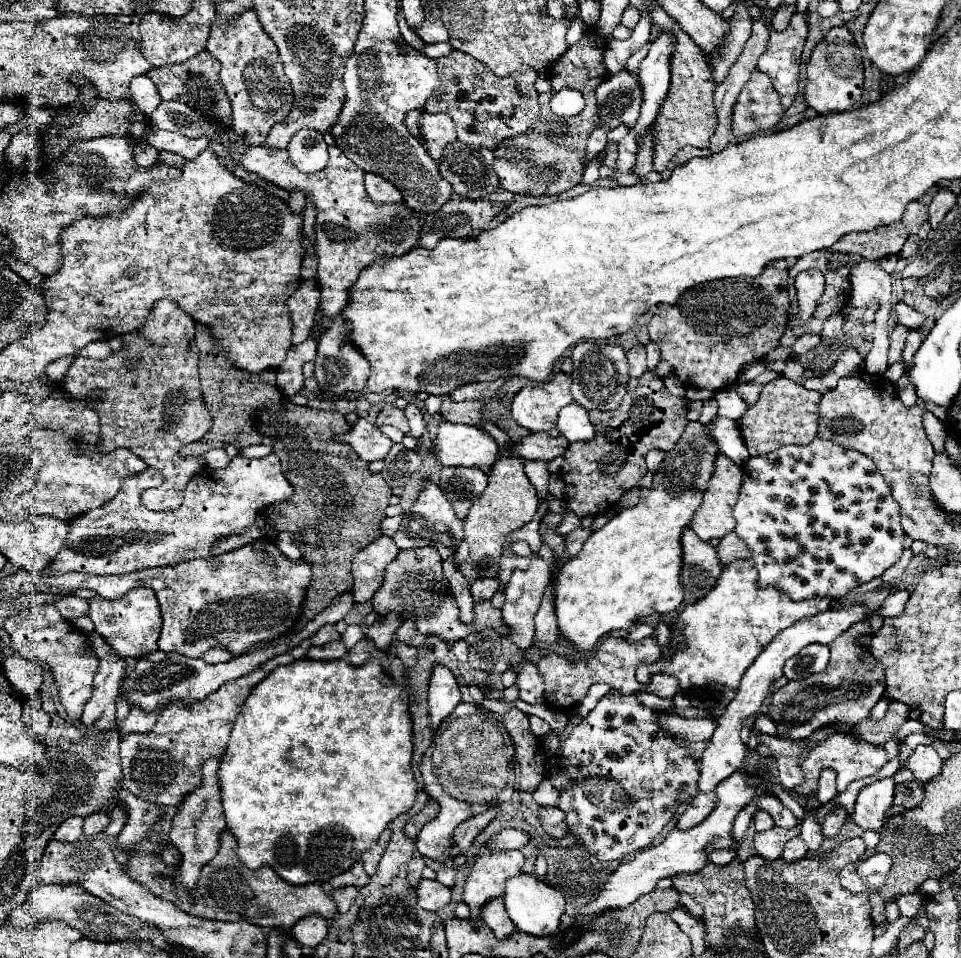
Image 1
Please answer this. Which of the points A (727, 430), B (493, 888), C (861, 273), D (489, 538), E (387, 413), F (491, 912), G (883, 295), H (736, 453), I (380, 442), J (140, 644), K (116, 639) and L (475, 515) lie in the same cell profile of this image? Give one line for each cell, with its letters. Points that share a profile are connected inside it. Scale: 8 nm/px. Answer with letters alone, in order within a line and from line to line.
A H
B
C G
D L
E
F
I
J K

